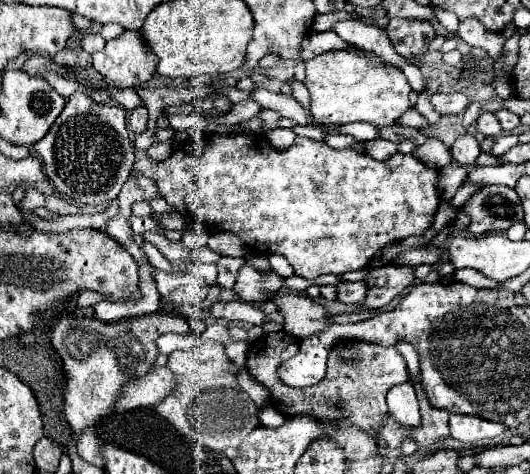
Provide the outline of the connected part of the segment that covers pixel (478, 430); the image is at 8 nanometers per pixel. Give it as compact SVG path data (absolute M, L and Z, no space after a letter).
M450 416L450 434L456 440L462 440L466 446L476 446L480 440L494 438L506 430L500 422L482 420L478 416Z

